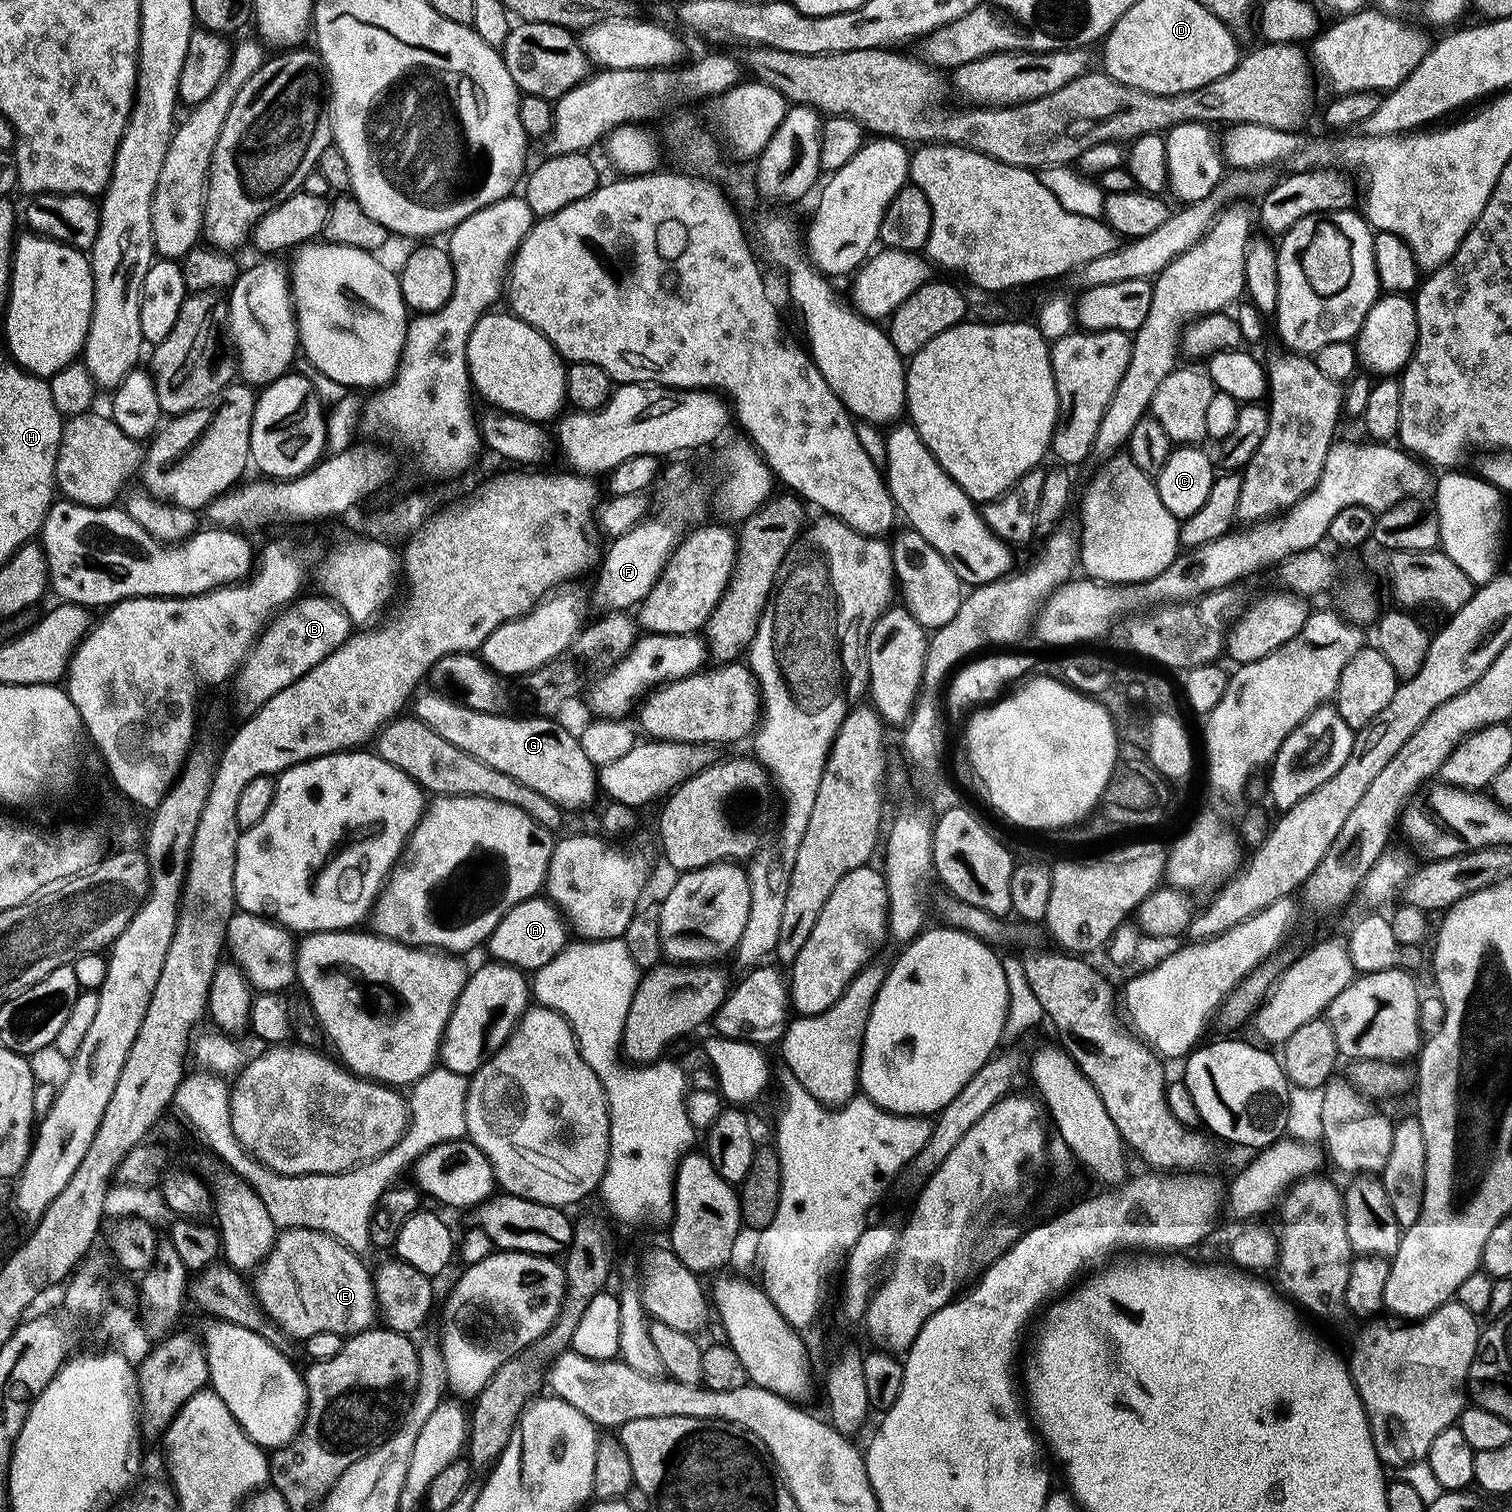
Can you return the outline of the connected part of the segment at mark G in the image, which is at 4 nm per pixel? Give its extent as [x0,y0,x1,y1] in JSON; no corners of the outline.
[414,690,598,810]

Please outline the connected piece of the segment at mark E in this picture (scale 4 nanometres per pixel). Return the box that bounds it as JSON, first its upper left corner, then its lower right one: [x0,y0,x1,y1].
[254,1228,378,1342]

